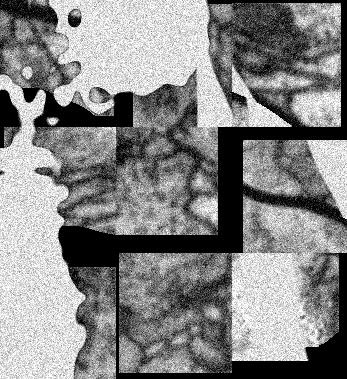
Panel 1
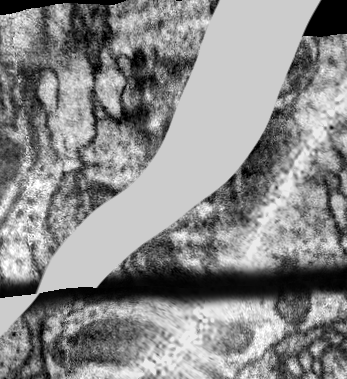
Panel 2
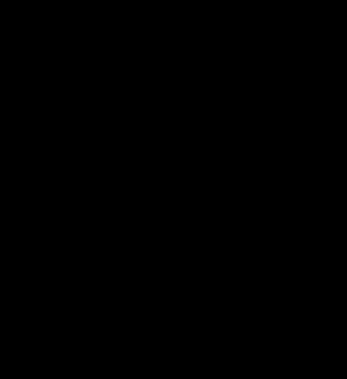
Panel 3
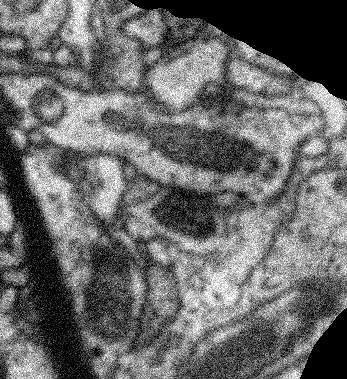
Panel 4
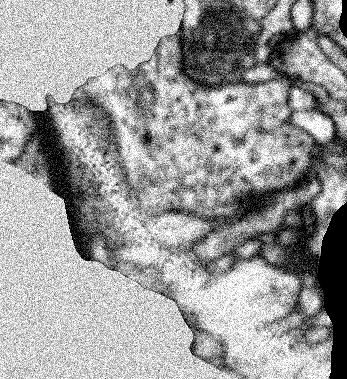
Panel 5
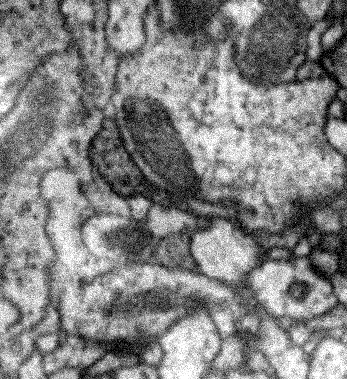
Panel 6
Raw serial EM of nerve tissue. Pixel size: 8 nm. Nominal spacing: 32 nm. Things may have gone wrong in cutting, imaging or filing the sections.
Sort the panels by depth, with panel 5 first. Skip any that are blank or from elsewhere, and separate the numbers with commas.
5, 1, 6, 4, 2

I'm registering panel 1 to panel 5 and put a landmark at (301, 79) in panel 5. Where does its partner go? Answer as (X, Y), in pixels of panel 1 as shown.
(206, 158)

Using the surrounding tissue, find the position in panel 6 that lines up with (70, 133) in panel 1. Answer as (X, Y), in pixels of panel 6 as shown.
(99, 295)

